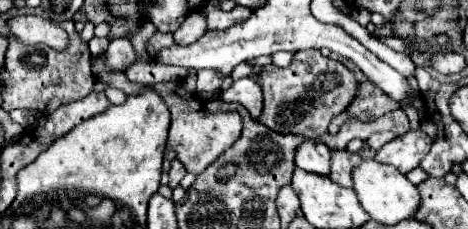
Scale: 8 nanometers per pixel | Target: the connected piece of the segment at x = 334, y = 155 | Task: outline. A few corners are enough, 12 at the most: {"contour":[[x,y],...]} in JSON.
{"contour":[[331,149],[329,177],[351,187],[351,169],[363,161],[359,153]]}

